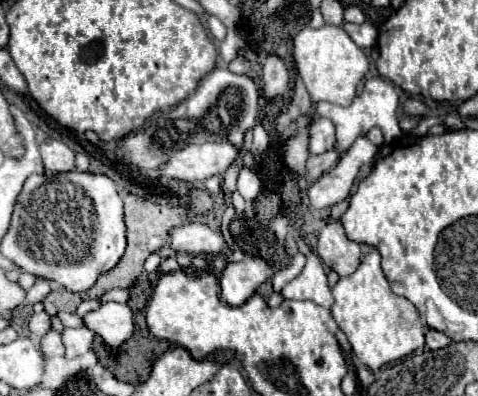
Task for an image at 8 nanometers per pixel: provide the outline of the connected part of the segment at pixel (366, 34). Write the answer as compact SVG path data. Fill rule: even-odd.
M365 22L365 24L343 24L343 30L353 38L353 42L361 48L371 48L375 46L377 40L377 30L373 24Z

